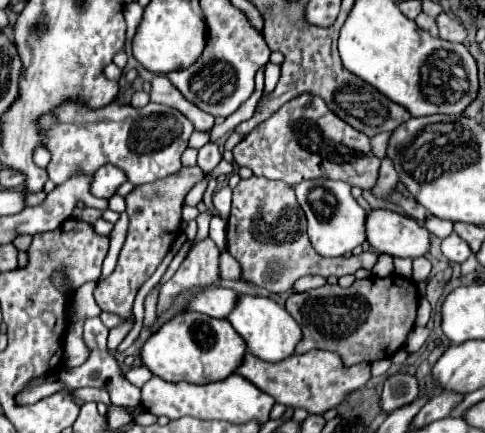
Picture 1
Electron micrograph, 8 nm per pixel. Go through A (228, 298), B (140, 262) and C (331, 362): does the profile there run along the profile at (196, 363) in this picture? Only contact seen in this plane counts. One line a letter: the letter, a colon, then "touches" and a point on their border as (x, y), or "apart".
A: touches (206, 314)
B: apart
C: touches (241, 362)

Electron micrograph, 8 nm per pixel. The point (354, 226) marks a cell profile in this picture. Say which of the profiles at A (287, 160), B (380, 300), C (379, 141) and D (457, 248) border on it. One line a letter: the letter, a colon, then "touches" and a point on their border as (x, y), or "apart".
A: touches (324, 177)
B: apart
C: apart
D: apart

